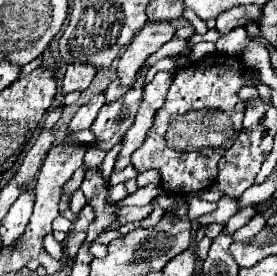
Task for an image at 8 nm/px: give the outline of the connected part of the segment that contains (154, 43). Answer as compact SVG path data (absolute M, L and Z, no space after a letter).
M168 21L162 23L146 23L142 31L132 39L132 43L126 47L124 55L120 57L118 65L118 77L124 85L132 83L144 61L156 53L164 43L168 43L176 33L176 27Z

